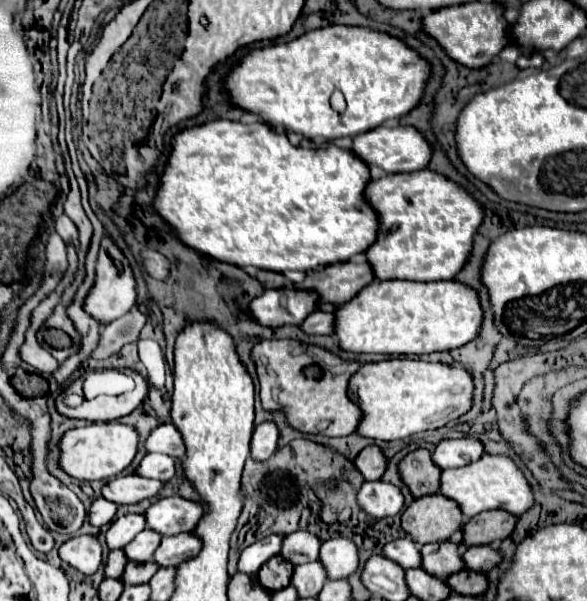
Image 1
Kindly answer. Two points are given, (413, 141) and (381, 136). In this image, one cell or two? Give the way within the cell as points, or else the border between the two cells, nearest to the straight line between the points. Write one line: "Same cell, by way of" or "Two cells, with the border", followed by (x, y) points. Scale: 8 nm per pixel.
Same cell, by way of (397, 133)

